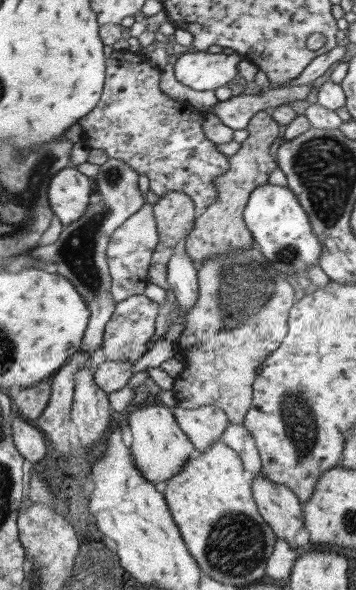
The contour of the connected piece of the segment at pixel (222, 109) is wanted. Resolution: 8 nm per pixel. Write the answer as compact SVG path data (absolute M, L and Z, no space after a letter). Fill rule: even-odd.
M308 82L300 86L290 86L290 88L261 91L257 95L237 95L222 102L216 101L210 112L203 112L201 108L198 110L205 116L208 114L216 116L224 126L232 130L242 130L247 127L248 121L257 112L264 111L266 108L272 109L293 100L302 100L306 98L311 88Z

